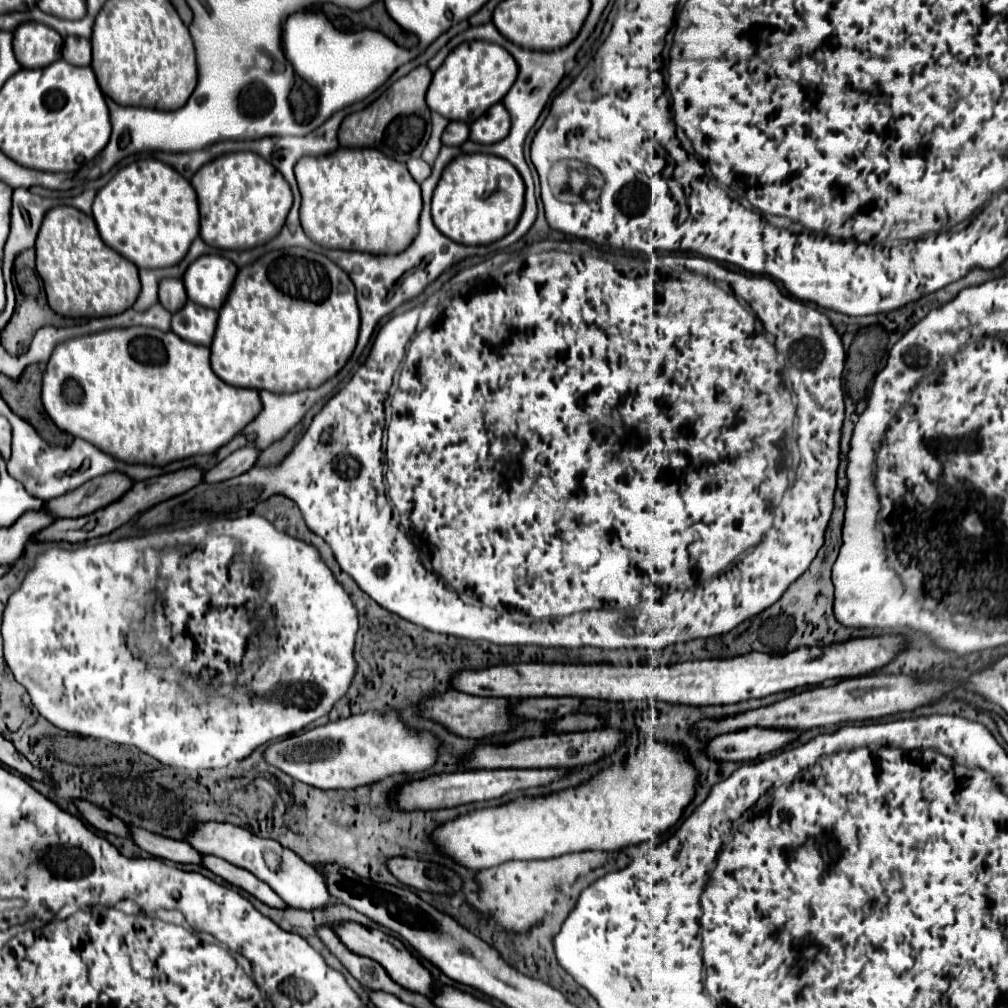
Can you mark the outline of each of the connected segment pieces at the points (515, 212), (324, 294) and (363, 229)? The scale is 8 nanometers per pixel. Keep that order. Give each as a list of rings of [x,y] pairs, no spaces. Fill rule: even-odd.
[[[460,154],[452,160],[434,190],[432,218],[450,240],[466,246],[492,244],[516,226],[524,208],[524,180],[508,160],[492,154]]]
[[[306,248],[272,250],[238,272],[234,288],[220,310],[218,328],[210,346],[212,370],[224,382],[242,388],[270,392],[316,388],[324,384],[324,380],[334,378],[348,362],[356,348],[358,328],[360,314],[356,290],[344,270],[324,254],[316,254]]]
[[[338,148],[328,156],[304,156],[294,172],[302,194],[302,228],[322,248],[396,254],[416,238],[422,212],[420,184],[408,176],[404,164],[386,158],[380,150]]]

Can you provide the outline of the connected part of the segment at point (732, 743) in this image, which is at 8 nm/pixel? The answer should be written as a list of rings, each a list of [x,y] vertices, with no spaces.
[[[752,726],[738,732],[716,736],[708,744],[706,752],[710,758],[716,758],[716,760],[732,760],[732,762],[754,760],[762,754],[768,754],[768,752],[780,750],[786,744],[792,744],[798,736],[800,732],[784,732],[776,728]]]

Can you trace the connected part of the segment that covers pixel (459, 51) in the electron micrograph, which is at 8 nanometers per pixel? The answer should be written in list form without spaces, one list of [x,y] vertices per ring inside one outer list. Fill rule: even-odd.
[[[482,40],[464,42],[456,46],[448,54],[444,64],[434,72],[432,84],[426,92],[426,104],[430,110],[442,114],[448,120],[460,120],[472,124],[492,104],[500,102],[506,96],[516,76],[518,76],[516,60],[512,60],[510,52],[506,52],[498,44]]]

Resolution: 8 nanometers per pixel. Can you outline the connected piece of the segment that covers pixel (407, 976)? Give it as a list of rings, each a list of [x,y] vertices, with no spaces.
[[[340,922],[338,926],[334,926],[334,932],[336,936],[340,936],[340,940],[346,944],[348,950],[356,952],[358,956],[368,956],[372,960],[376,960],[392,980],[396,980],[400,986],[412,990],[412,992],[420,992],[422,996],[432,996],[432,990],[434,990],[434,978],[430,976],[430,972],[406,950],[406,946],[396,938],[396,936],[390,936],[390,934],[384,934],[382,930],[378,928],[366,928],[366,926],[360,926],[356,922]]]

